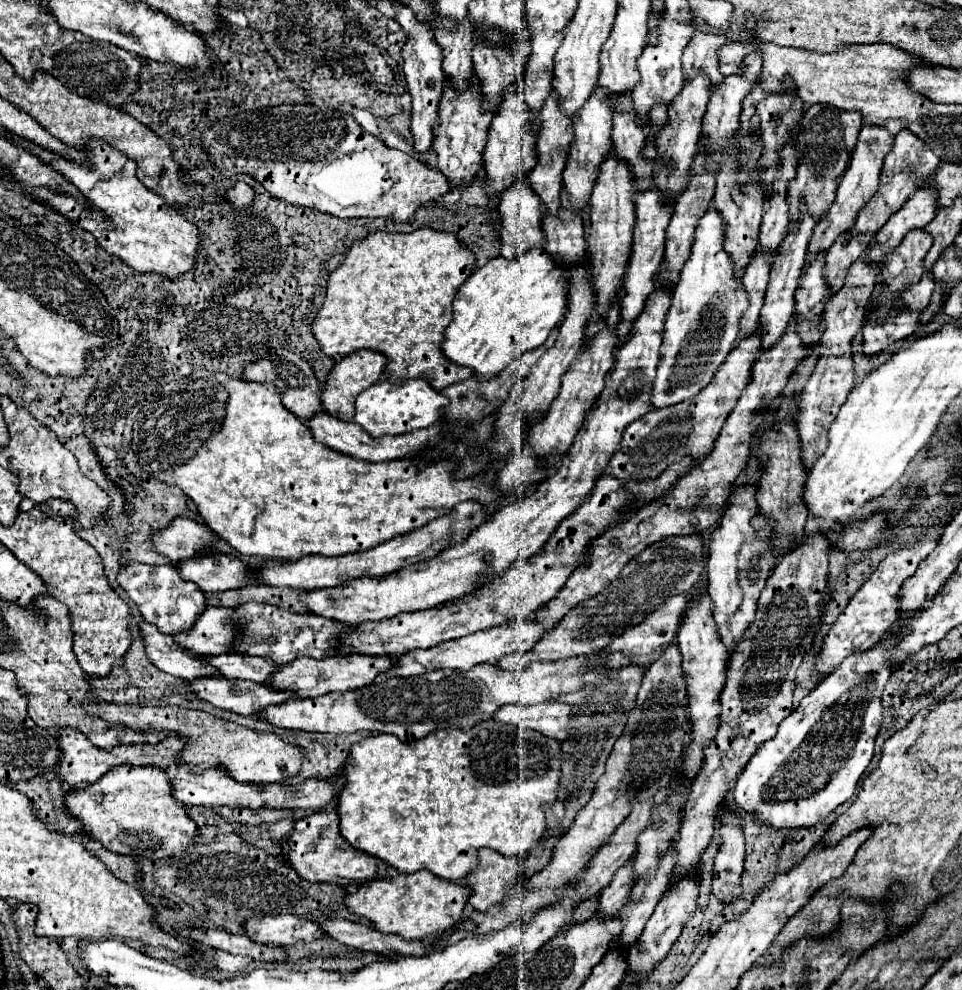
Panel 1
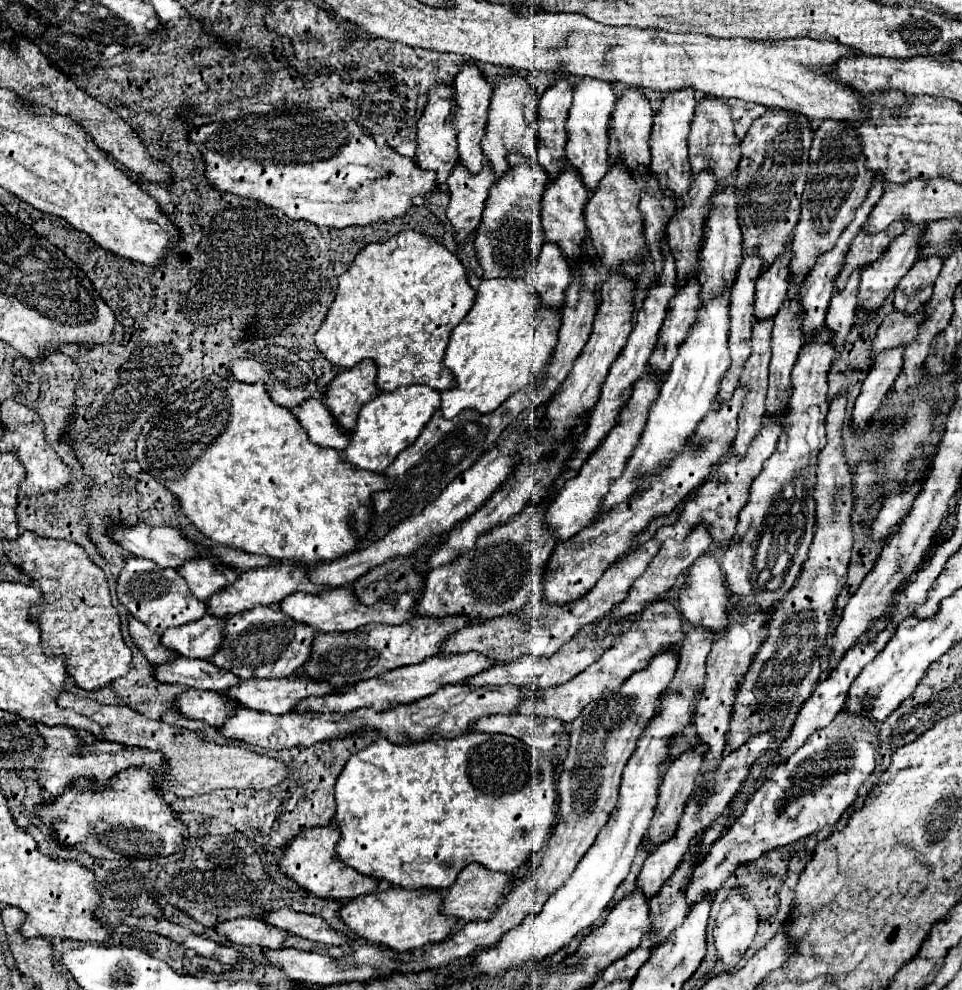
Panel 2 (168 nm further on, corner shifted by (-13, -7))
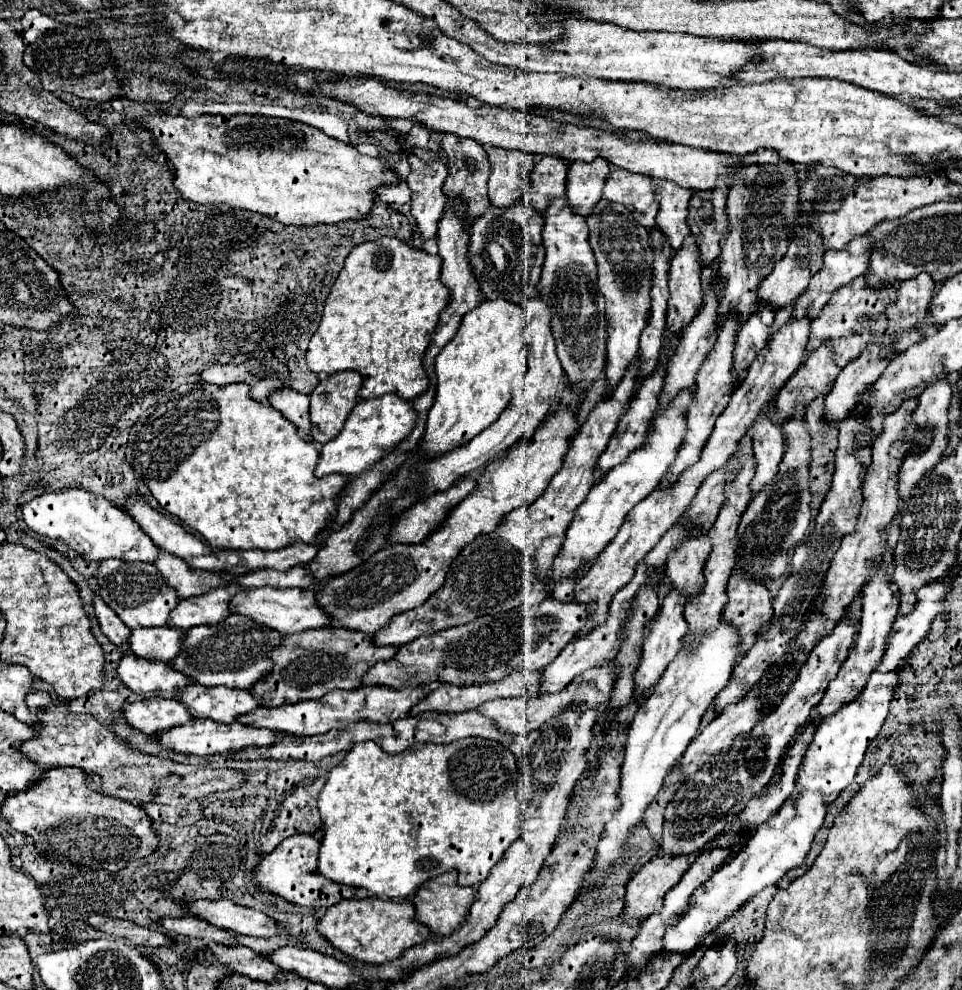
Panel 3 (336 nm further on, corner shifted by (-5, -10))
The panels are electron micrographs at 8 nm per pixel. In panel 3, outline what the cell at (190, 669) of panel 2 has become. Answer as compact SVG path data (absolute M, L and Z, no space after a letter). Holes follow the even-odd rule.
M124 653L124 657L118 661L116 673L118 679L138 695L152 691L178 691L194 683L192 679L186 679L182 673L174 671L168 663L136 659L130 653Z

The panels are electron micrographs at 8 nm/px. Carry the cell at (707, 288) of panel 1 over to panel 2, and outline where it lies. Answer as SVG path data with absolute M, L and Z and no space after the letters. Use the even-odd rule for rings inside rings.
M722 288L718 290L716 296L712 296L698 308L698 318L692 324L690 334L678 348L678 356L674 358L670 372L666 374L660 386L660 396L650 408L648 424L642 432L640 444L634 450L634 456L628 460L626 472L610 486L610 492L602 502L602 510L610 510L612 506L628 500L630 494L640 488L640 480L632 480L632 476L640 478L644 474L656 472L658 468L662 468L662 464L668 464L674 452L680 452L684 448L688 436L694 432L702 416L706 416L706 412L714 406L718 396L718 384L730 368L728 332L730 332L730 290Z

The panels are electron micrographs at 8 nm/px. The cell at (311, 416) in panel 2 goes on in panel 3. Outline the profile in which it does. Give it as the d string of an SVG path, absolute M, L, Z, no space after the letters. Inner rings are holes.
M278 389L270 393L270 405L280 411L288 421L292 421L304 437L310 437L310 415L308 415L308 395L296 393L294 389Z

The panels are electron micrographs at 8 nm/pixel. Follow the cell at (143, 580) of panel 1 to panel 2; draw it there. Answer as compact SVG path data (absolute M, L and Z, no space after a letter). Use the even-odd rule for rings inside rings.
M130 558L126 562L118 576L118 600L130 610L136 620L144 622L156 634L206 616L206 604L188 590L186 580L182 580L178 570L160 568L146 558Z

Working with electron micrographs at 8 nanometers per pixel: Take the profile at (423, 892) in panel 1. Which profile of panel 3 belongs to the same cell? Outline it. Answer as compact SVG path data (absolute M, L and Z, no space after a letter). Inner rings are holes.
M376 897L362 901L342 899L340 903L328 907L326 915L318 921L318 931L338 951L366 965L382 965L386 961L398 959L402 951L430 939L430 929L414 921L414 905L410 901L382 901Z

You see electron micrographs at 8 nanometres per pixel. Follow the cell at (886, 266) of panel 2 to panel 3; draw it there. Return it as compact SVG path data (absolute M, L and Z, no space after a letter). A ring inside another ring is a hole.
M864 277L850 281L846 287L838 289L834 293L834 299L830 299L830 303L826 303L826 307L820 311L820 315L810 323L808 349L814 351L824 341L832 341L834 363L840 369L846 367L848 363L858 359L858 355L862 355L862 351L868 347L868 343L880 343L882 341L882 335L888 327L886 307L890 303L894 303L896 295L898 295L896 287L892 287L892 285L886 285L882 289L870 289L866 285Z

